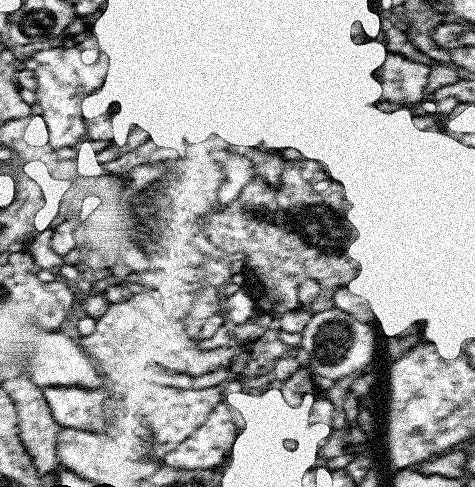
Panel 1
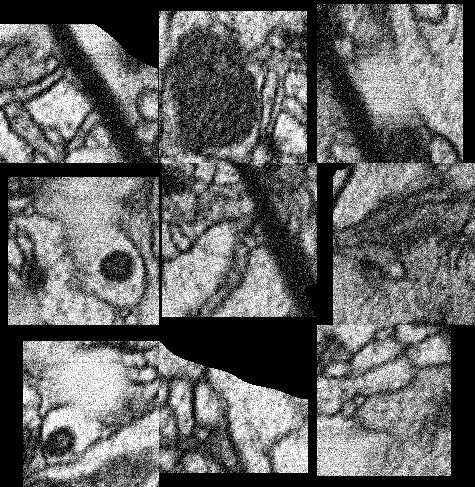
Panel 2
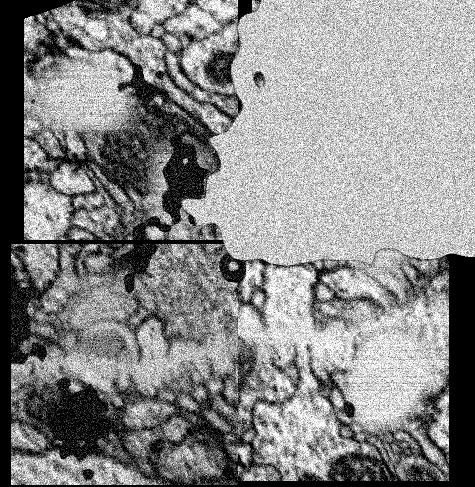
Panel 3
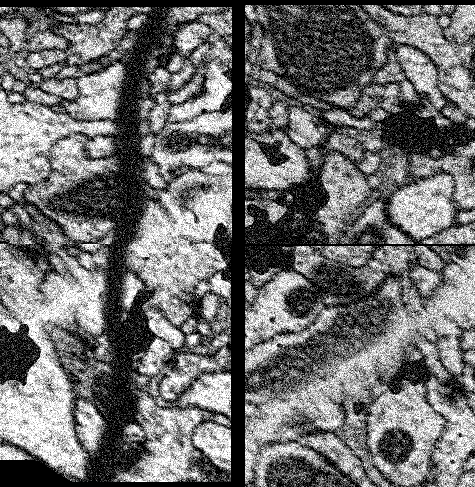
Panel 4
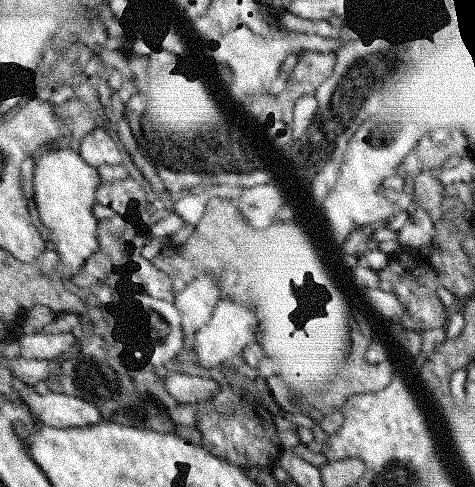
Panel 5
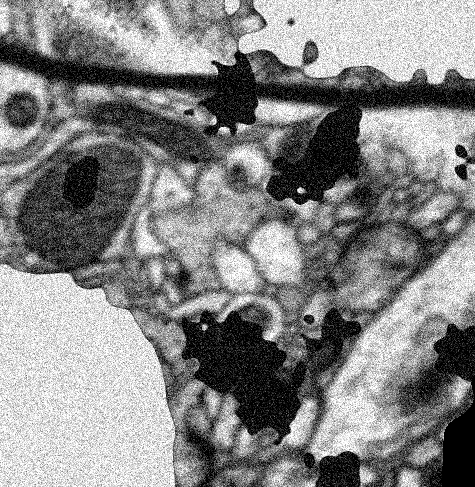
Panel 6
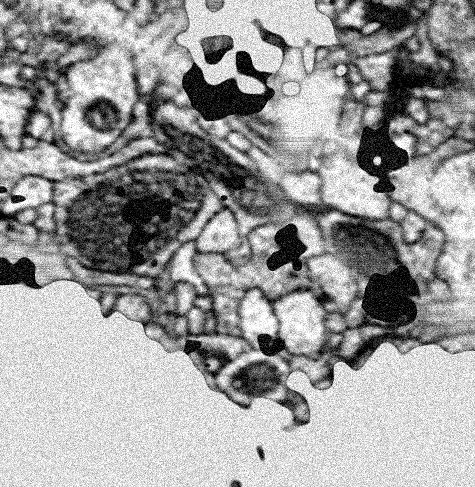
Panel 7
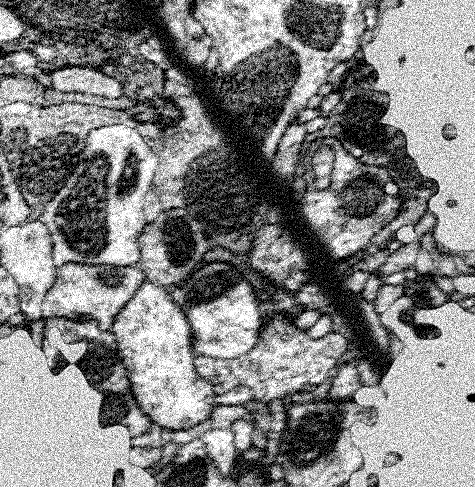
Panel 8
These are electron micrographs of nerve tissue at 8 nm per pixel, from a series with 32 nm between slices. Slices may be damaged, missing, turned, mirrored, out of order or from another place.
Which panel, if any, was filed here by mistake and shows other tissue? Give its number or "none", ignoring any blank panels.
8

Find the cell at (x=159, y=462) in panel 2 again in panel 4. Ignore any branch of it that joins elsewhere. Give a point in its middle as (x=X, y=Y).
(x=11, y=237)

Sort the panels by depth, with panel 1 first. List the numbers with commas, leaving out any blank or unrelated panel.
1, 2, 3, 4, 5, 6, 7

